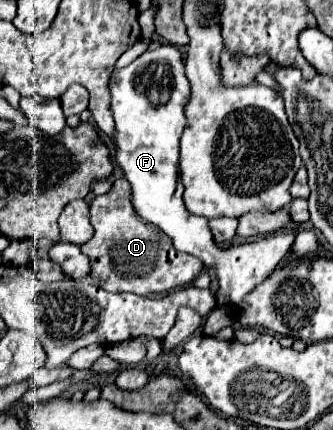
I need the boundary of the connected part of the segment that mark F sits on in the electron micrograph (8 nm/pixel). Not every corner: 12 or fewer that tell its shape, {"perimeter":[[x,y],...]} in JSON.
{"perimeter":[[176,45],[110,77],[116,163],[142,219],[236,307],[294,235],[220,247],[178,187],[192,97]]}

